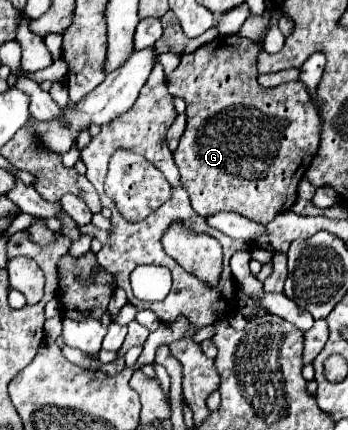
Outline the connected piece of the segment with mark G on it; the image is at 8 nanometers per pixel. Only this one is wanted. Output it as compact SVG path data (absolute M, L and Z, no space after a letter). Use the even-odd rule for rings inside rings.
M221 35L215 41L199 47L197 51L181 55L179 67L167 77L169 93L177 95L177 97L183 97L185 103L187 103L187 111L185 111L187 113L187 129L185 129L185 133L179 141L179 147L175 149L173 155L177 155L177 167L181 171L181 181L187 189L189 199L191 199L191 207L201 217L213 215L217 211L235 211L235 213L241 213L243 217L249 217L249 219L255 219L255 221L271 221L275 215L291 209L291 205L297 199L297 185L303 179L303 169L309 167L309 163L313 161L313 155L317 153L319 135L321 135L321 119L319 119L317 107L313 105L313 101L309 97L307 87L299 81L283 83L275 89L259 87L259 83L257 83L257 55L259 55L259 51L261 51L261 47L251 39L245 39L245 37L239 37L239 35L227 35L227 37Z

